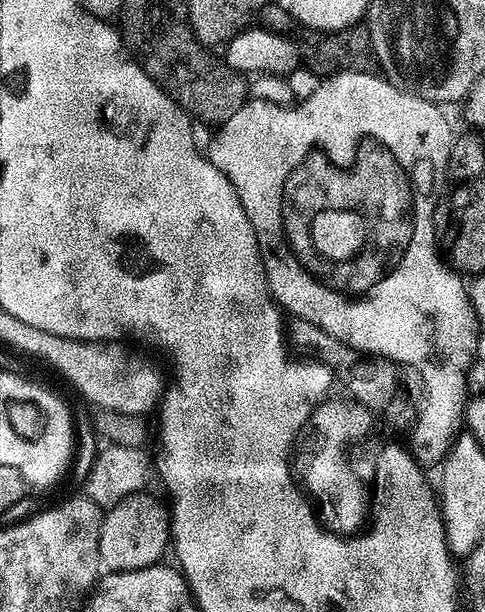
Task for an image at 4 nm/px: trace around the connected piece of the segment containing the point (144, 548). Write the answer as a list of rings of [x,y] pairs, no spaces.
[[[147,491],[135,492],[104,512],[98,550],[105,569],[113,572],[142,570],[165,559],[164,551],[167,553],[170,548],[170,512],[148,495]]]

